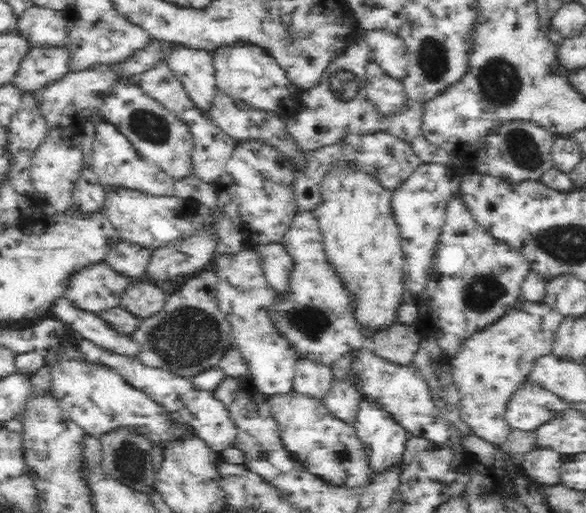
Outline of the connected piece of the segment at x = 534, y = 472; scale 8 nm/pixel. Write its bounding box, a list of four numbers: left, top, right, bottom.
[518,448,561,485]

